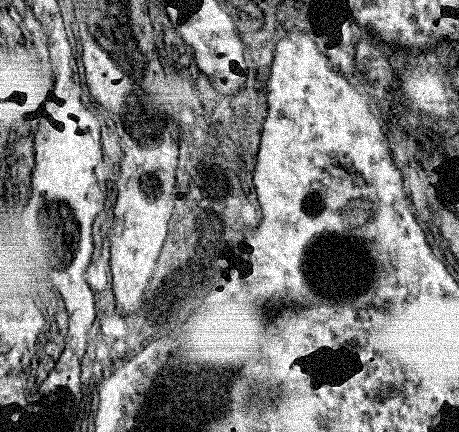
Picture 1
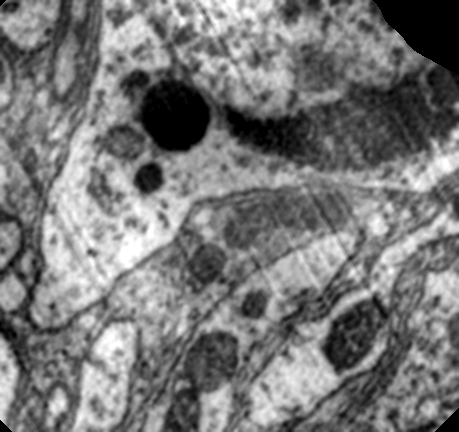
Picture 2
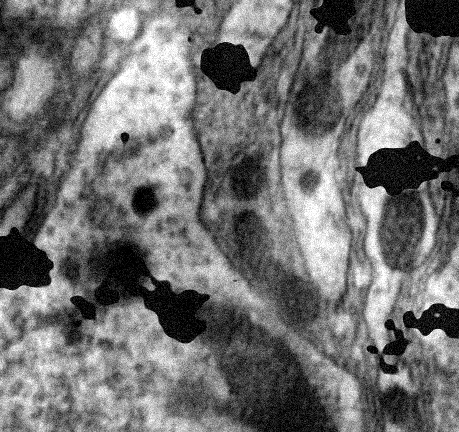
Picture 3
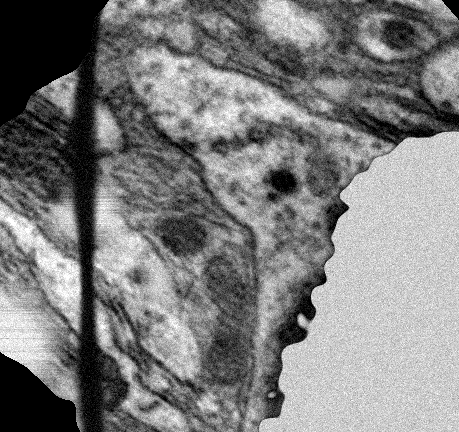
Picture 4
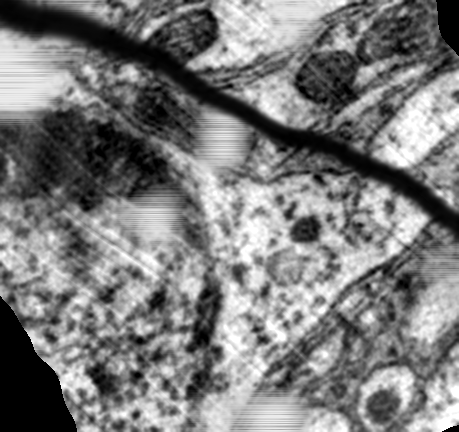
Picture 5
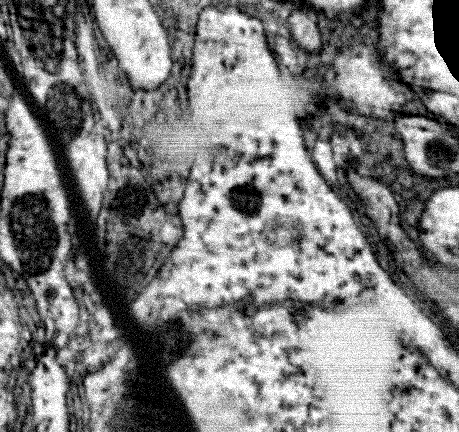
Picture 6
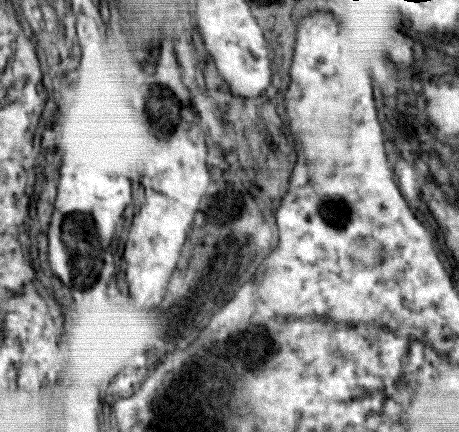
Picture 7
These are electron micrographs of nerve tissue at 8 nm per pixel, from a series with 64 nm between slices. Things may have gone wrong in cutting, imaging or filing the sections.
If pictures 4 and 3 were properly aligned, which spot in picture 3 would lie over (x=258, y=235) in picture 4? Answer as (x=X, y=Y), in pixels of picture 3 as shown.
(x=197, y=222)

